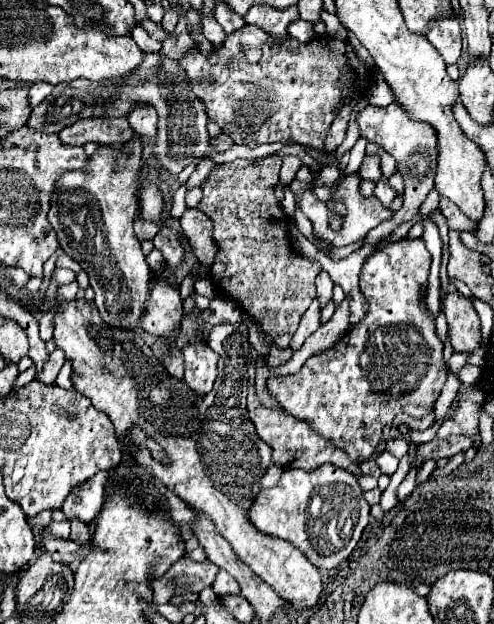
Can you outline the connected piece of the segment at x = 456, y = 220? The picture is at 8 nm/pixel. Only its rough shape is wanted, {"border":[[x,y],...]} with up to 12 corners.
{"border":[[449,199],[439,209],[449,229],[477,233],[477,221],[467,219]]}

